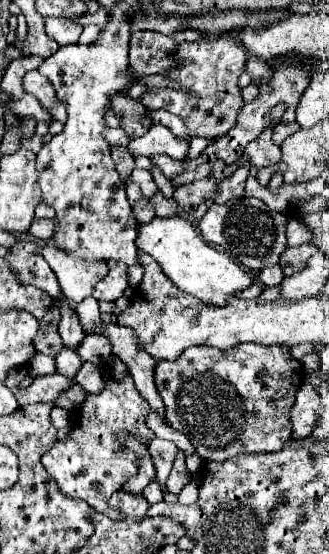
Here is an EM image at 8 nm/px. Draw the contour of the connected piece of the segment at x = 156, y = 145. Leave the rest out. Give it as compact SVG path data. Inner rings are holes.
M152 125L150 131L138 139L132 139L128 149L132 151L134 157L140 157L140 155L146 155L146 157L152 157L152 155L170 155L172 159L186 159L188 155L188 149L190 149L190 143L184 141L184 139L178 139L168 127L162 127L162 125Z

